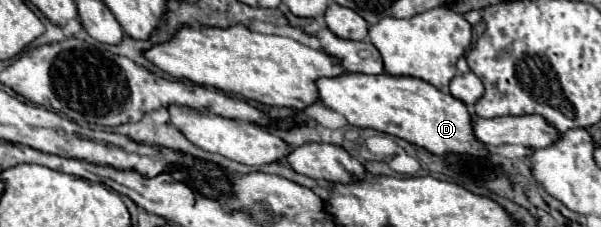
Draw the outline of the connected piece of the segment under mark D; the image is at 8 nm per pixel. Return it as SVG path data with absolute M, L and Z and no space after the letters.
M347 73L341 77L323 77L317 81L321 103L341 113L349 125L369 127L413 145L423 147L433 155L457 153L479 159L489 159L489 149L475 137L473 119L467 105L451 93L443 93L423 79L383 75Z

